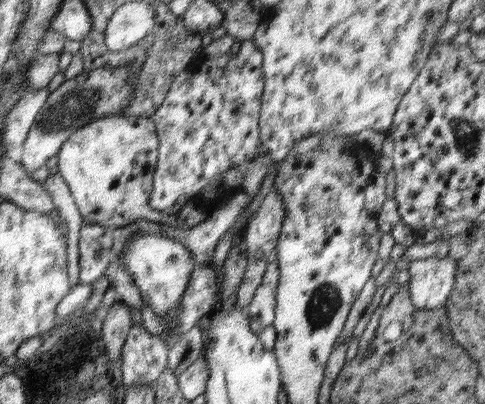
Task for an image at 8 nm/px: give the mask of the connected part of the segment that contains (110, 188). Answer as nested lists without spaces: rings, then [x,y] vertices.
[[[102,115],[91,119],[90,123],[74,132],[58,151],[58,174],[68,185],[82,221],[92,221],[114,230],[136,222],[136,219],[174,223],[174,217],[150,208],[150,193],[153,189],[153,176],[157,167],[159,139],[155,124],[150,118],[127,117],[126,115]]]

